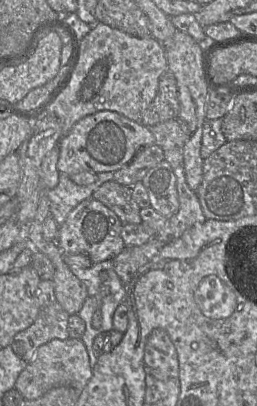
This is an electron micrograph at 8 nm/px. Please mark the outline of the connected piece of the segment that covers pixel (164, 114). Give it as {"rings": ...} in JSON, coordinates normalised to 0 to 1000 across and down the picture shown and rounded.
{"rings":[[[646,172],[619,192],[615,227],[556,281],[545,303],[568,313],[661,293],[689,293],[696,278],[696,239],[681,190]]]}

